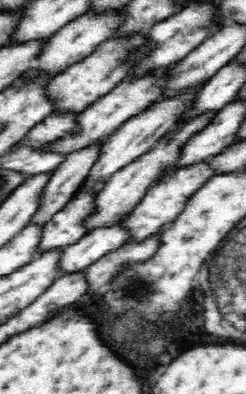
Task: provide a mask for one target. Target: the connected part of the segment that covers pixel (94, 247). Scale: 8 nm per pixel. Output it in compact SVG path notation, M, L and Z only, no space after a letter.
M117 225L89 230L78 242L61 248L56 272L59 275L82 272L92 262L109 251L117 250L125 244L126 233Z

